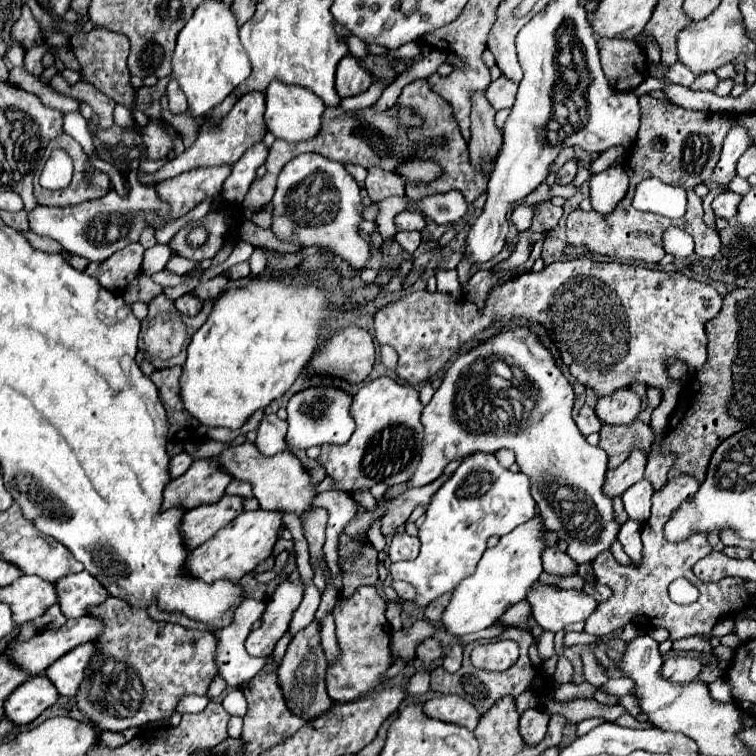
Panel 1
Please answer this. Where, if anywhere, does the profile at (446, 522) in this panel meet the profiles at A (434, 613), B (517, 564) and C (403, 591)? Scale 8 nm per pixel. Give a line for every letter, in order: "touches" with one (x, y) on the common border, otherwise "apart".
A: touches (438, 597)
B: touches (472, 572)
C: touches (408, 583)

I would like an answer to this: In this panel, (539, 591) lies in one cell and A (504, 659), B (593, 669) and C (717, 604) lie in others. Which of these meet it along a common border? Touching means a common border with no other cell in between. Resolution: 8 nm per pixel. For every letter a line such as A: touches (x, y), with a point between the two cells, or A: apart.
A: apart
B: apart
C: touches (591, 613)

